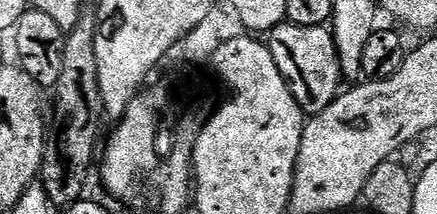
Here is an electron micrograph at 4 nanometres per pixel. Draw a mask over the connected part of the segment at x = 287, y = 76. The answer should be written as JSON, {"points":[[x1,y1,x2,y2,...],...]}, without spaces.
{"points":[[281,24,267,31,266,45,274,56,274,64,278,64,278,72,286,80,301,110,308,116,321,114,338,96,340,82,342,83,340,61,336,56,331,29,328,26,302,28]]}

